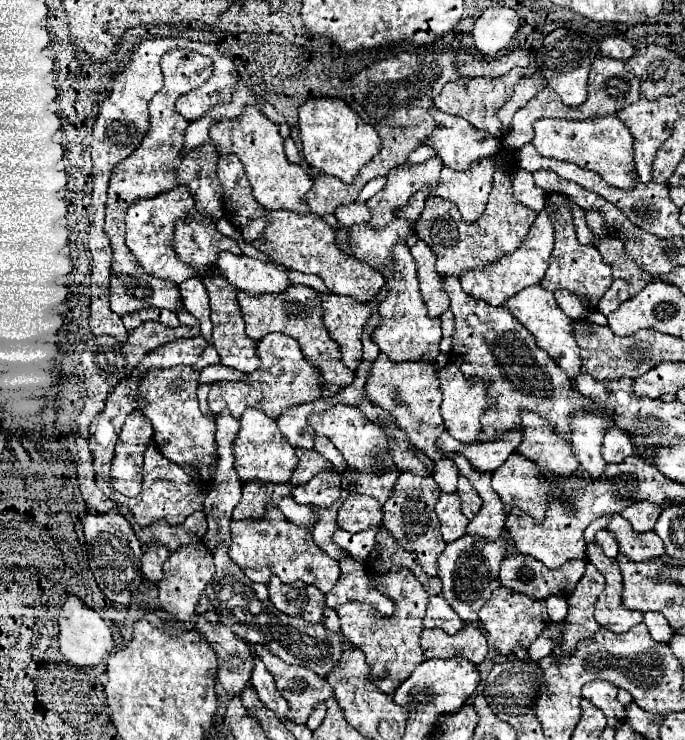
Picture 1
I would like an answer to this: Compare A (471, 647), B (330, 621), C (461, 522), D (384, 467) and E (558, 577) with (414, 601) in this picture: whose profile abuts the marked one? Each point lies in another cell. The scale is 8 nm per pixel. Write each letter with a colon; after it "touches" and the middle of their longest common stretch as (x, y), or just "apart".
A: touches (420, 645)
B: touches (339, 623)
C: apart
D: apart
E: apart

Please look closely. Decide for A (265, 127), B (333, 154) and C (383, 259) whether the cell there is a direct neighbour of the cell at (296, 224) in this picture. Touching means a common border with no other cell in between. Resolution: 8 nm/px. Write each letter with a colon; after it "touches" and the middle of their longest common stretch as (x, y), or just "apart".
A: touches (289, 210)
B: apart
C: touches (367, 265)

